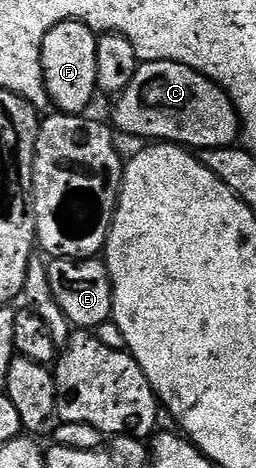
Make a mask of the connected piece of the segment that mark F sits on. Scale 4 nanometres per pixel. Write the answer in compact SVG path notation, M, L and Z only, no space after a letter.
M67 20L42 42L42 50L38 61L38 72L42 77L42 87L48 92L48 99L56 104L61 113L80 114L92 100L92 95L97 95L96 71L98 70L98 54L96 53L97 33L91 32L82 22Z

